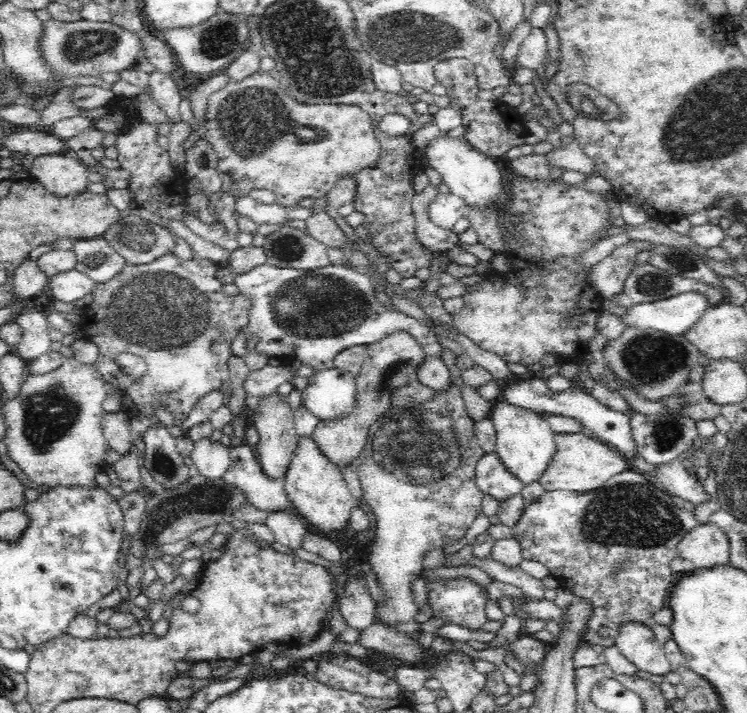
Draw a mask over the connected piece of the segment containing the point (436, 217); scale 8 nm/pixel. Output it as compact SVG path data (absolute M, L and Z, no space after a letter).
M438 193L430 203L430 221L444 229L452 229L456 222L466 214L464 200L455 194Z

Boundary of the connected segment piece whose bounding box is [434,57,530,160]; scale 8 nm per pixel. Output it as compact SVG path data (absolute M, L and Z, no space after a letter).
M448 58L438 62L435 68L435 78L437 83L447 89L447 96L450 99L450 107L460 111L463 117L462 125L465 132L464 141L484 154L490 159L502 159L510 148L525 144L525 138L530 135L526 129L524 117L517 112L517 108L511 108L503 104L500 100L483 101L478 98L480 91L478 78L473 62L467 58Z

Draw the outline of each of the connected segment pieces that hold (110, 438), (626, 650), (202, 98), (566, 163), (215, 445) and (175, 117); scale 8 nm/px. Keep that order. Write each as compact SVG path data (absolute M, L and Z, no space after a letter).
M103 412L103 435L106 437L109 448L115 450L118 455L127 454L132 446L130 437L129 420L126 412Z
M648 624L624 625L616 638L615 646L633 665L636 665L637 670L659 676L671 671L671 664L664 648L656 641L656 635Z
M218 74L213 76L213 78L206 79L205 82L197 83L192 88L191 96L189 97L191 103L191 110L194 114L196 122L196 130L194 134L190 134L188 139L184 142L184 147L186 150L192 148L198 140L204 138L204 124L206 124L206 108L208 108L208 98L213 96L216 90L225 88L231 79L228 75Z
M576 140L548 152L546 159L548 159L551 169L556 166L556 168L563 168L563 170L582 172L586 176L595 175L594 161L584 154Z
M218 435L195 442L189 462L195 473L210 480L222 479L230 468L230 447L220 444Z
M158 71L149 74L151 94L155 100L155 105L166 113L170 123L178 123L179 121L182 123L179 107L183 99L171 77Z

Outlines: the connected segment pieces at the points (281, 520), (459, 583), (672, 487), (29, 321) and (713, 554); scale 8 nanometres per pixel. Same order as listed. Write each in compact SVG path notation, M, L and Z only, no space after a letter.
M272 511L269 512L265 524L275 536L275 540L282 546L296 552L302 546L304 534L306 534L306 523L294 512Z
M438 578L426 581L427 602L446 624L458 624L470 631L479 631L486 622L486 588L470 578Z
M678 459L668 464L658 464L653 482L670 495L680 496L694 506L712 502L712 496L704 489L702 483L691 476Z
M23 308L17 312L14 319L24 330L21 339L14 347L17 356L25 363L32 362L50 351L52 340L48 335L50 327L46 317L33 308Z
M712 523L696 525L687 532L677 544L678 556L692 564L693 569L710 569L716 566L729 564L730 545L723 530Z

